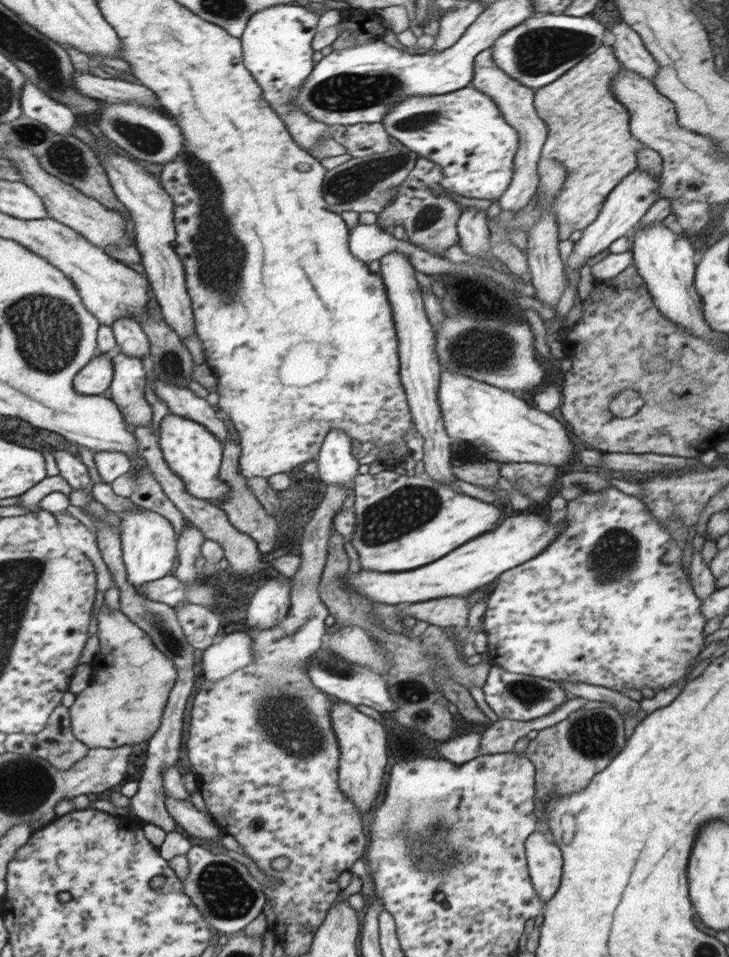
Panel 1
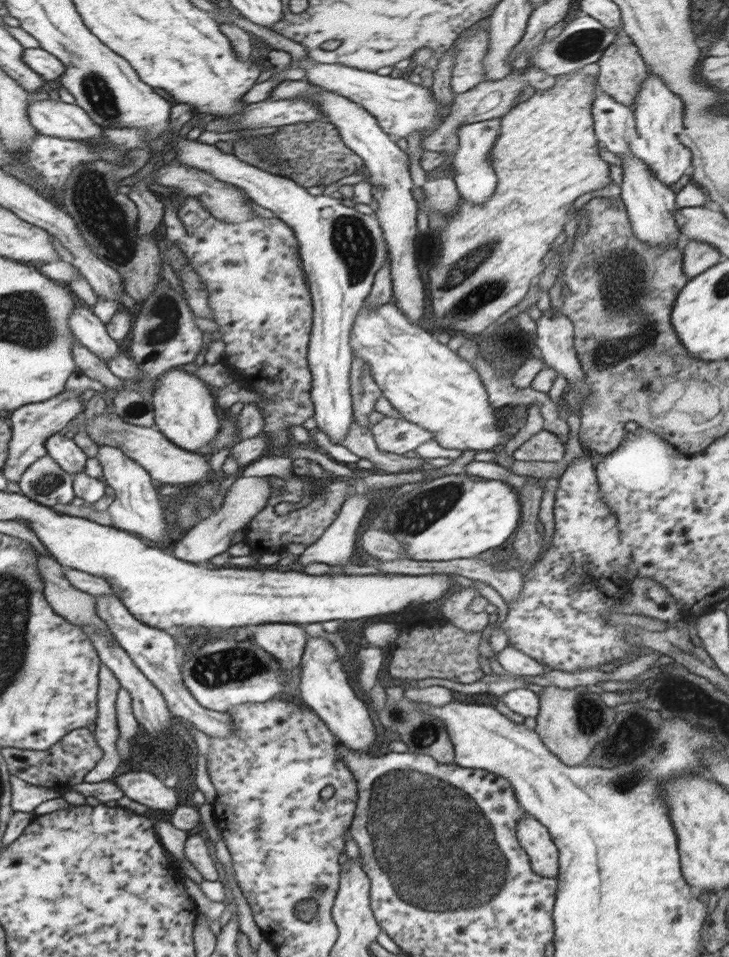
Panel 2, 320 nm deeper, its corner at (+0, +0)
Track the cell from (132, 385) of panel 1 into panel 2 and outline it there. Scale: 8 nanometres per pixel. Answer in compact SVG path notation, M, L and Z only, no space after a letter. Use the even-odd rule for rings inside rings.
M84 304L74 307L69 316L69 327L77 343L88 348L100 360L112 360L122 354L118 341L107 334L107 328L91 308Z

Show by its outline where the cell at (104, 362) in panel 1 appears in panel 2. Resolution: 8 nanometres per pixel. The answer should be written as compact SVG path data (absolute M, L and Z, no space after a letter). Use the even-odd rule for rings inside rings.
M64 390L49 400L26 404L10 413L12 416L8 420L12 425L12 438L9 442L8 456L2 468L8 482L19 483L20 476L26 472L26 468L47 455L46 439L66 428L68 422L82 412L82 406L86 405L86 402L82 401L81 396L82 392L79 390Z

